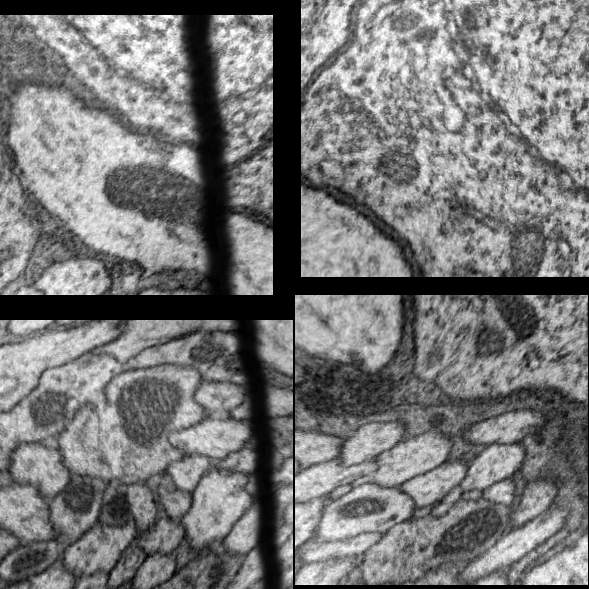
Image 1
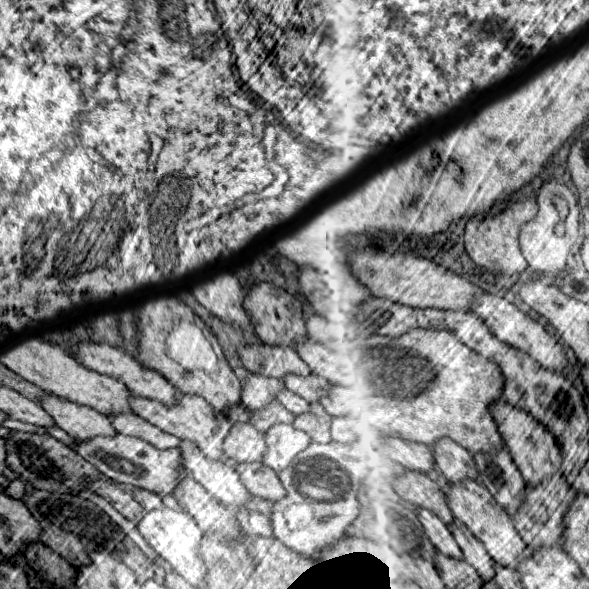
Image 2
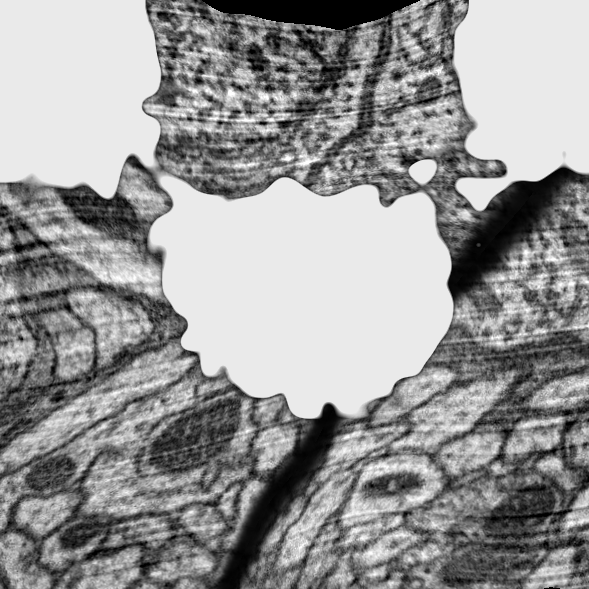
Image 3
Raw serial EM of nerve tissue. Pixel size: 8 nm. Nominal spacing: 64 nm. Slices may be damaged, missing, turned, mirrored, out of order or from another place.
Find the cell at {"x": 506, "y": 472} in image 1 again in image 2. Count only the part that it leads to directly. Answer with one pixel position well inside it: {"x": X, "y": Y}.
{"x": 19, "y": 409}

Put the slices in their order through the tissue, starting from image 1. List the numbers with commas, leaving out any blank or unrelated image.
1, 3, 2

